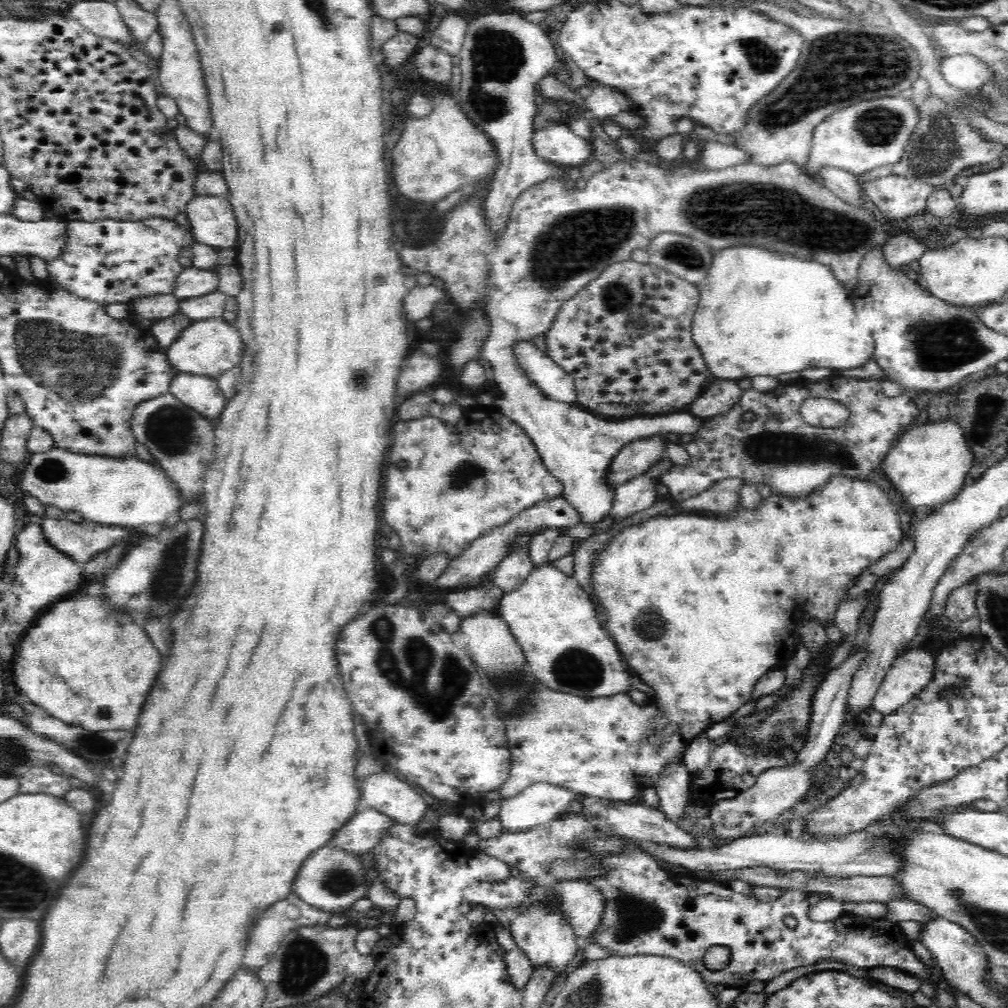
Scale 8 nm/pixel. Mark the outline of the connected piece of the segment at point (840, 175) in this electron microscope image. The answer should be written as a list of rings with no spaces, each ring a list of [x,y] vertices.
[[[824,168],[818,172],[824,186],[828,187],[834,196],[842,200],[843,204],[863,208],[862,188],[856,182],[855,174],[844,169]]]

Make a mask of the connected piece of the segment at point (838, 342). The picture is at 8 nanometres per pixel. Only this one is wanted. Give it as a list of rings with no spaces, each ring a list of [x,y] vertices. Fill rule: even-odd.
[[[724,250],[714,251],[713,264],[704,281],[696,284],[700,291],[698,308],[696,309],[691,336],[695,348],[698,348],[706,364],[707,372],[712,372],[716,378],[740,378],[740,376],[775,376],[796,372],[802,369],[833,369],[837,370],[861,368],[872,360],[875,340],[871,330],[863,325],[854,313],[854,303],[850,301],[849,289],[846,284],[839,284],[831,276],[830,268],[810,260],[798,262],[798,258],[778,258],[778,254],[766,254],[766,250]]]

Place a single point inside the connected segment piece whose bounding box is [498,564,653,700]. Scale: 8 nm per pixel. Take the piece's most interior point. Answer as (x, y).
(553, 619)

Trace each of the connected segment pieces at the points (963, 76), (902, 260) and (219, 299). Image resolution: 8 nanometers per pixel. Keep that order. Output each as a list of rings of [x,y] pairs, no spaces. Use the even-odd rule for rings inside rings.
[[[971,54],[944,57],[939,71],[946,83],[956,90],[979,90],[995,78],[992,67]]]
[[[900,231],[900,234],[894,234],[888,238],[888,242],[884,246],[884,258],[892,267],[905,270],[910,262],[919,260],[924,254],[925,244],[917,241],[907,235],[907,232]]]
[[[216,290],[202,296],[182,299],[179,301],[179,311],[193,321],[220,318],[225,310],[227,297]]]

